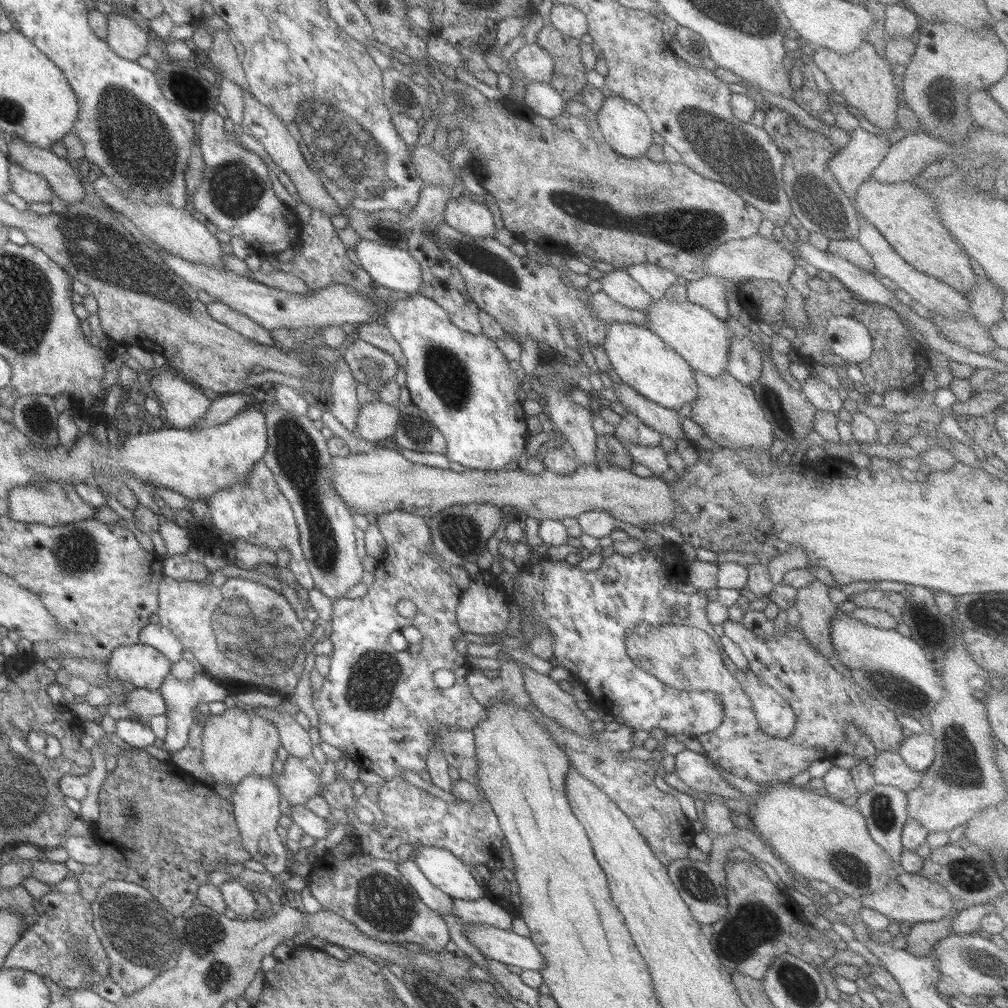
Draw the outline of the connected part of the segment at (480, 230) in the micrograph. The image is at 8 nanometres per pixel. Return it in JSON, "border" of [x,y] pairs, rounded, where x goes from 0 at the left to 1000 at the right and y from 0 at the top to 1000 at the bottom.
{"border":[[[456,194],[441,201],[439,220],[455,232],[469,236],[490,237],[492,228],[489,225],[487,210],[475,198],[463,198]]]}

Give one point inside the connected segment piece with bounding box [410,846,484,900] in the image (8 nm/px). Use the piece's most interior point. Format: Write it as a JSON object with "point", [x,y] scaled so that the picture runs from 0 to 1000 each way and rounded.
{"point":[440,863]}

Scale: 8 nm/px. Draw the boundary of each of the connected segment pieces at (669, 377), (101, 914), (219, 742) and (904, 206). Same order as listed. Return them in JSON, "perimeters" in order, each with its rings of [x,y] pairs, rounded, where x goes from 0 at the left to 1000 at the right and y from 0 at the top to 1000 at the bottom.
{"perimeters":[[[[607,319],[602,323],[602,330],[600,330],[596,345],[616,380],[627,385],[644,399],[662,407],[674,407],[676,403],[689,399],[691,382],[688,367],[678,355],[660,343],[640,324],[622,319]]],[[[105,873],[95,881],[89,896],[91,920],[108,954],[107,970],[120,980],[122,988],[144,979],[160,964],[173,958],[179,939],[179,930],[172,917],[173,909],[162,903],[146,883],[121,873]]],[[[238,701],[223,702],[217,709],[203,711],[199,724],[199,759],[209,774],[209,780],[228,780],[231,782],[238,774],[247,770],[270,769],[270,756],[274,753],[278,737],[275,722],[261,710],[253,709],[248,703]]],[[[861,176],[841,197],[849,214],[862,220],[898,262],[941,284],[959,297],[965,283],[973,280],[973,276],[965,272],[959,252],[942,237],[939,228],[934,224],[928,212],[926,196],[900,181],[868,181]]]]}

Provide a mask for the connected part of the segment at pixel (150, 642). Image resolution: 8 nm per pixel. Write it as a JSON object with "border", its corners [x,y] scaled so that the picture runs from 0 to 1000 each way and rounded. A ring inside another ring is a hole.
{"border":[[[147,617],[138,626],[137,637],[158,646],[169,658],[180,654],[180,647],[183,645],[181,639],[168,627],[168,624],[156,618]]]}

